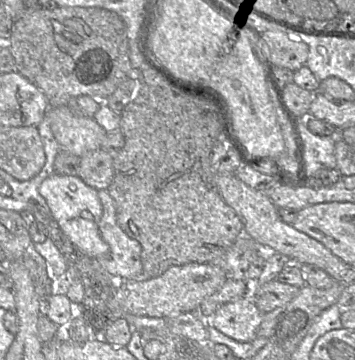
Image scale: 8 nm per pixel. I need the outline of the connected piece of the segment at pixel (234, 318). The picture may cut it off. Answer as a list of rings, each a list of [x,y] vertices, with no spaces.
[[[248,294],[221,305],[208,323],[236,341],[252,342],[262,317],[263,314]]]

